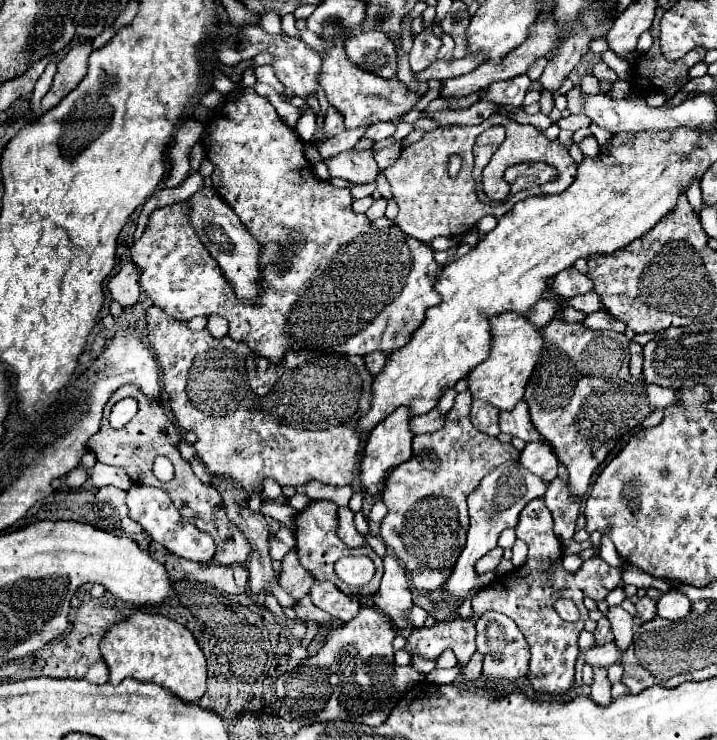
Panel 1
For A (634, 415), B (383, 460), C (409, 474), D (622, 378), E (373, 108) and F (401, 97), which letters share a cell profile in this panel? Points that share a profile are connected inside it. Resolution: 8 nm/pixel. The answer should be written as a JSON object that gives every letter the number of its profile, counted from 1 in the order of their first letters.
{"A":1,"B":2,"C":3,"D":1,"E":4,"F":4}

